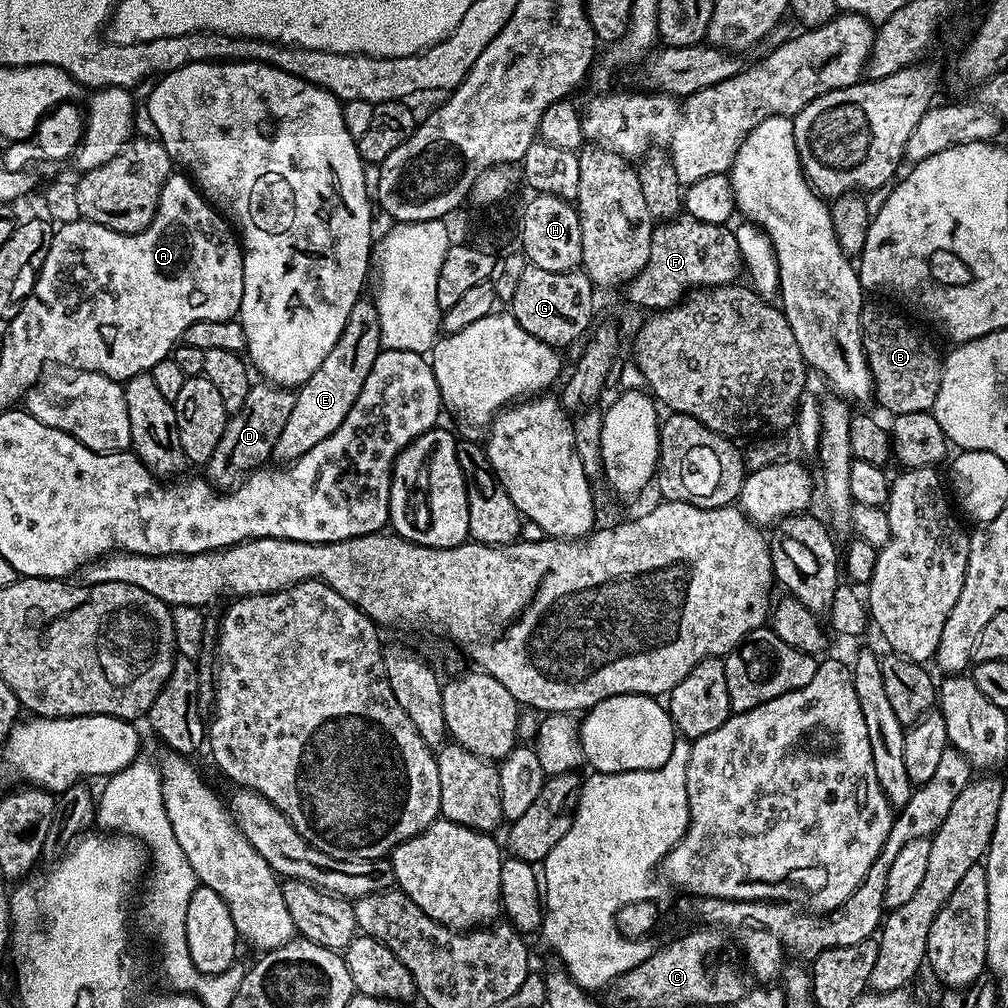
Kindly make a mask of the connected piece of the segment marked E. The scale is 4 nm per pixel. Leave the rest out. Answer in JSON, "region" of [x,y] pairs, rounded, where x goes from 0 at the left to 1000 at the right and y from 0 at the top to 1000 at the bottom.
{"region":[[[358,296],[351,308],[347,308],[347,315],[343,315],[343,323],[339,331],[335,331],[335,339],[331,339],[331,347],[319,355],[319,363],[315,363],[294,389],[292,407],[288,407],[288,415],[284,415],[284,423],[280,423],[280,431],[276,431],[276,438],[272,438],[269,455],[274,458],[295,456],[304,446],[312,446],[319,435],[327,435],[327,431],[343,419],[343,411],[347,411],[347,403],[351,403],[355,391],[359,391],[359,383],[363,383],[363,375],[378,348],[375,308],[368,297]]]}

